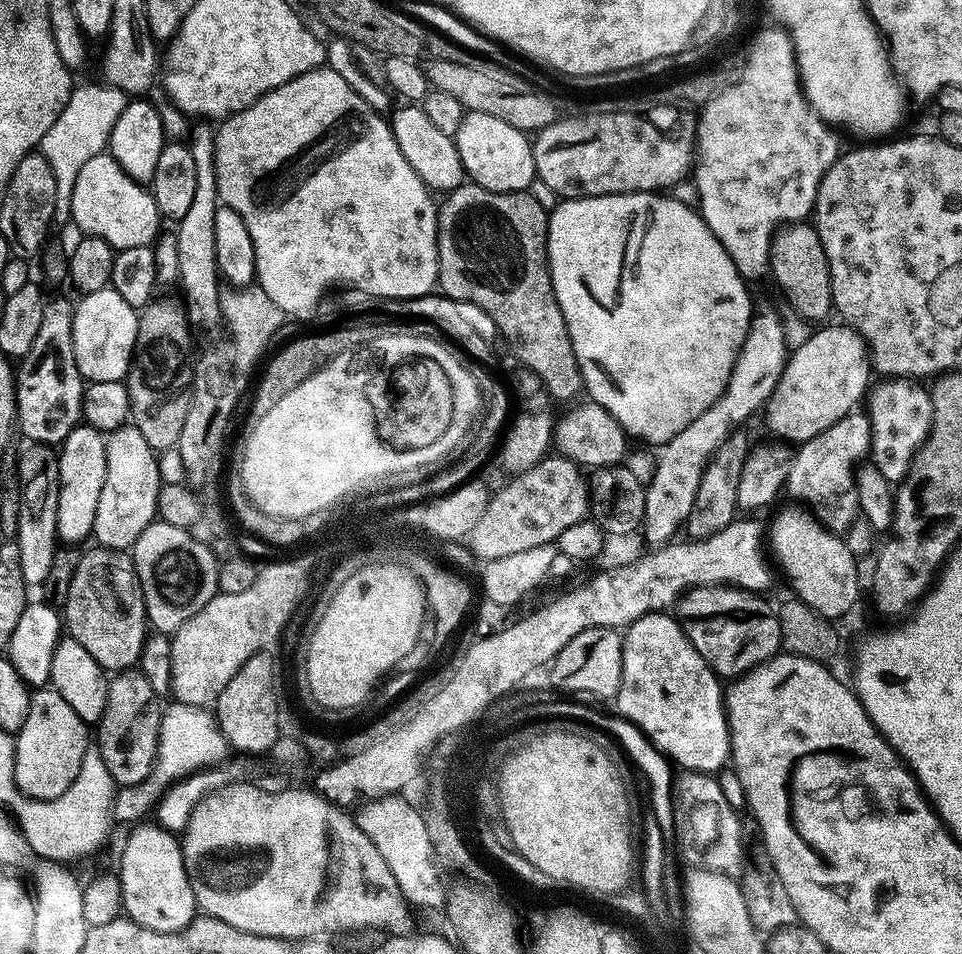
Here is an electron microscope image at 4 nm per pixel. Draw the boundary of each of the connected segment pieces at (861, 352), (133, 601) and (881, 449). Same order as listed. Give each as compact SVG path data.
M843 322L825 323L813 336L808 336L800 345L795 345L794 351L784 363L782 374L774 386L772 396L768 399L768 428L777 432L784 442L803 442L822 434L822 430L830 430L834 422L846 418L857 407L856 404L865 399L869 391L868 372L870 373L870 351L863 336L849 328Z
M92 546L88 553L85 551L70 579L69 593L62 605L62 620L66 625L67 635L82 642L82 646L86 646L88 653L94 657L94 662L98 662L101 668L112 674L131 669L140 659L144 638L150 628L142 586L136 577L131 555L119 548L99 546Z
M884 378L866 396L866 415L872 427L870 463L878 466L892 485L899 485L928 431L932 429L932 393L916 378Z

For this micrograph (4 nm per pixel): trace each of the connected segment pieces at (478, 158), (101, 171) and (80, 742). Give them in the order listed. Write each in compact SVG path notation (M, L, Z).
M468 112L455 134L456 149L471 183L491 192L527 192L537 179L532 140L491 114Z
M111 154L90 158L70 181L72 220L84 236L96 236L113 250L146 247L162 231L162 217L151 191L130 178Z
M50 686L37 688L30 698L30 710L26 710L26 722L22 722L22 730L15 733L16 757L14 758L14 778L20 791L33 802L48 800L55 802L78 778L78 770L82 770L84 755L90 751L90 728L78 714L66 703L66 698L58 694Z

